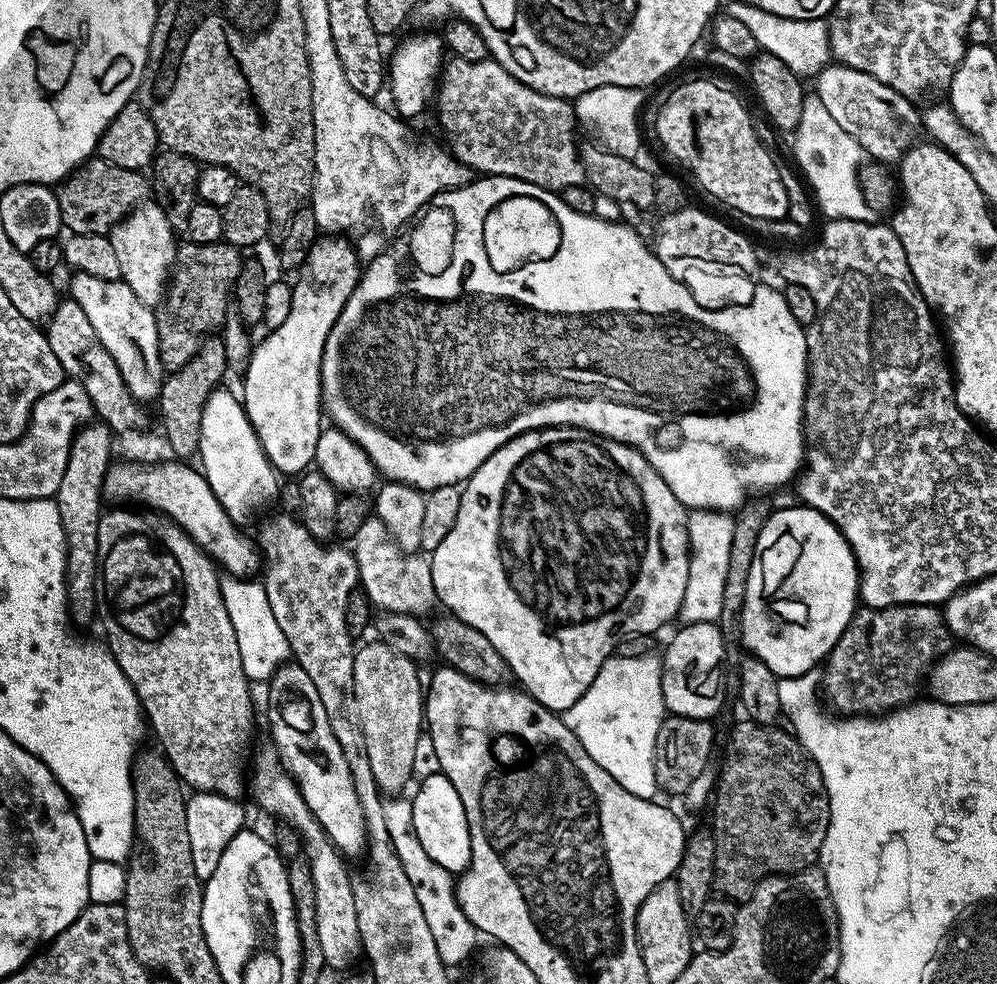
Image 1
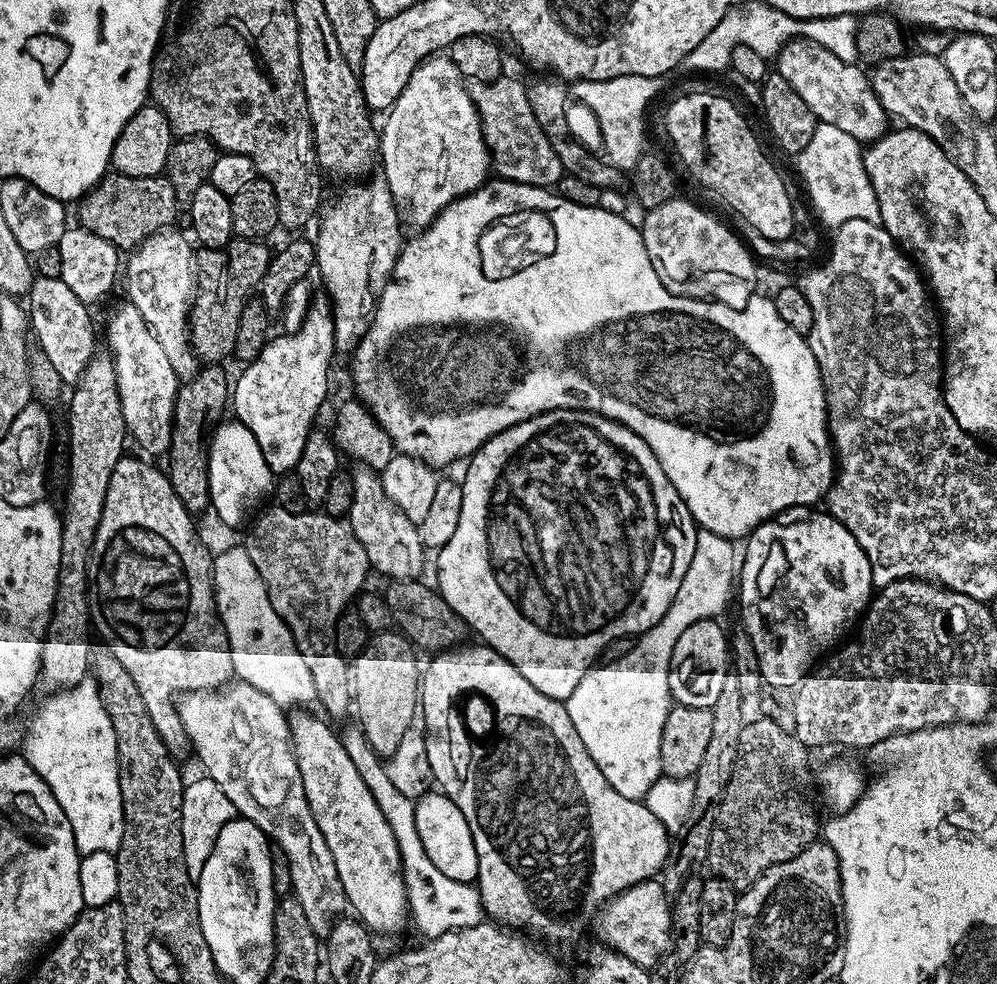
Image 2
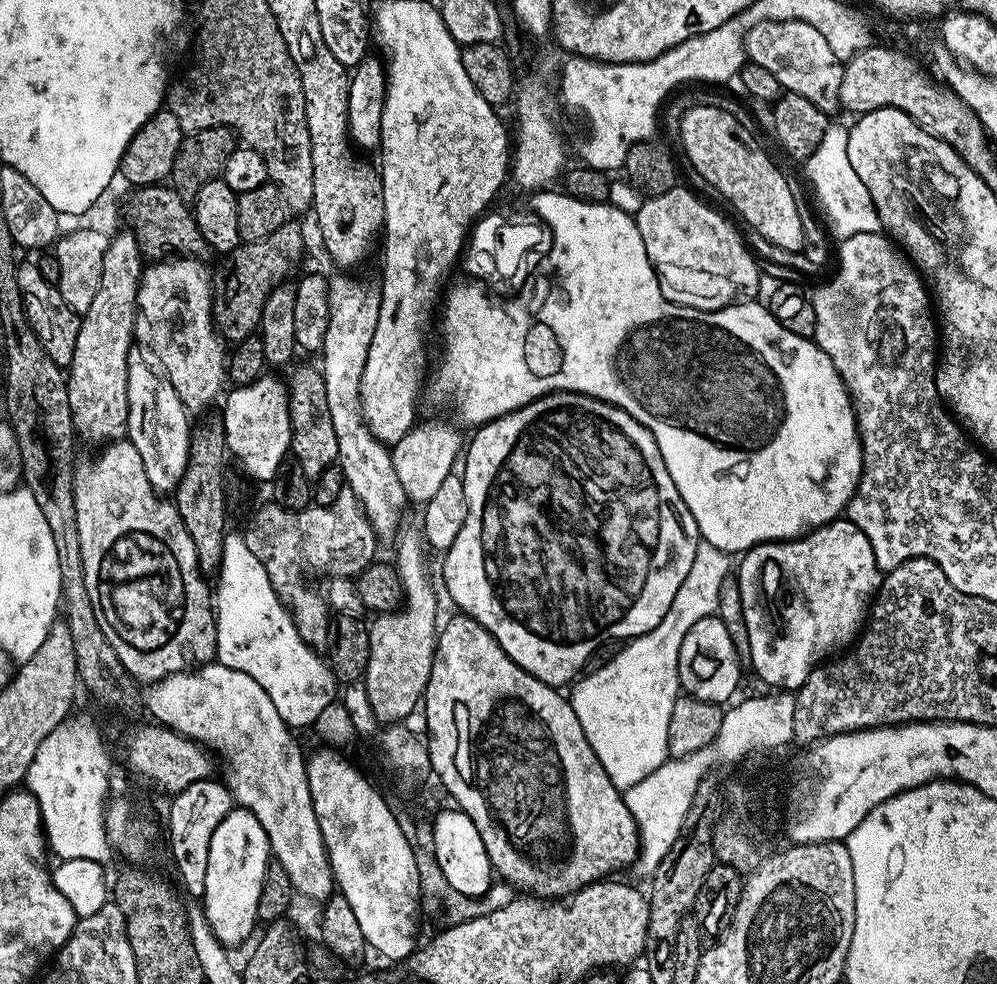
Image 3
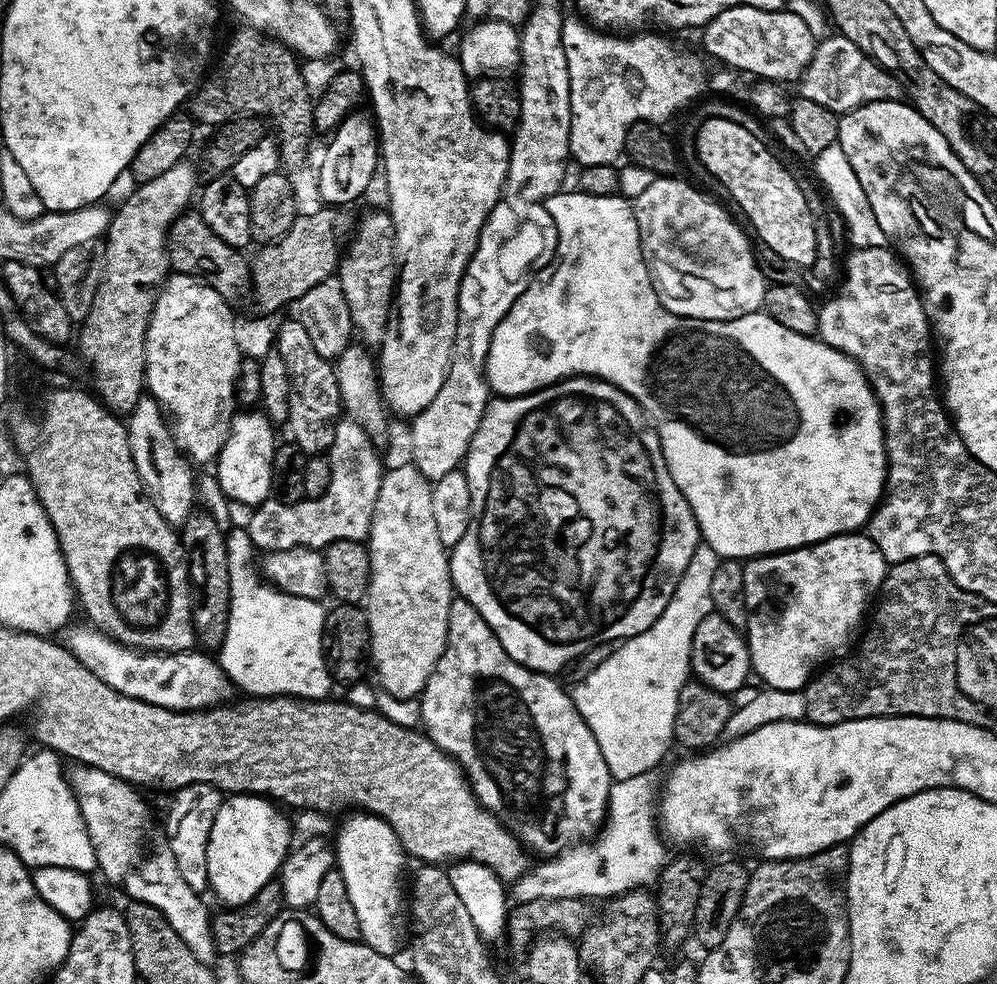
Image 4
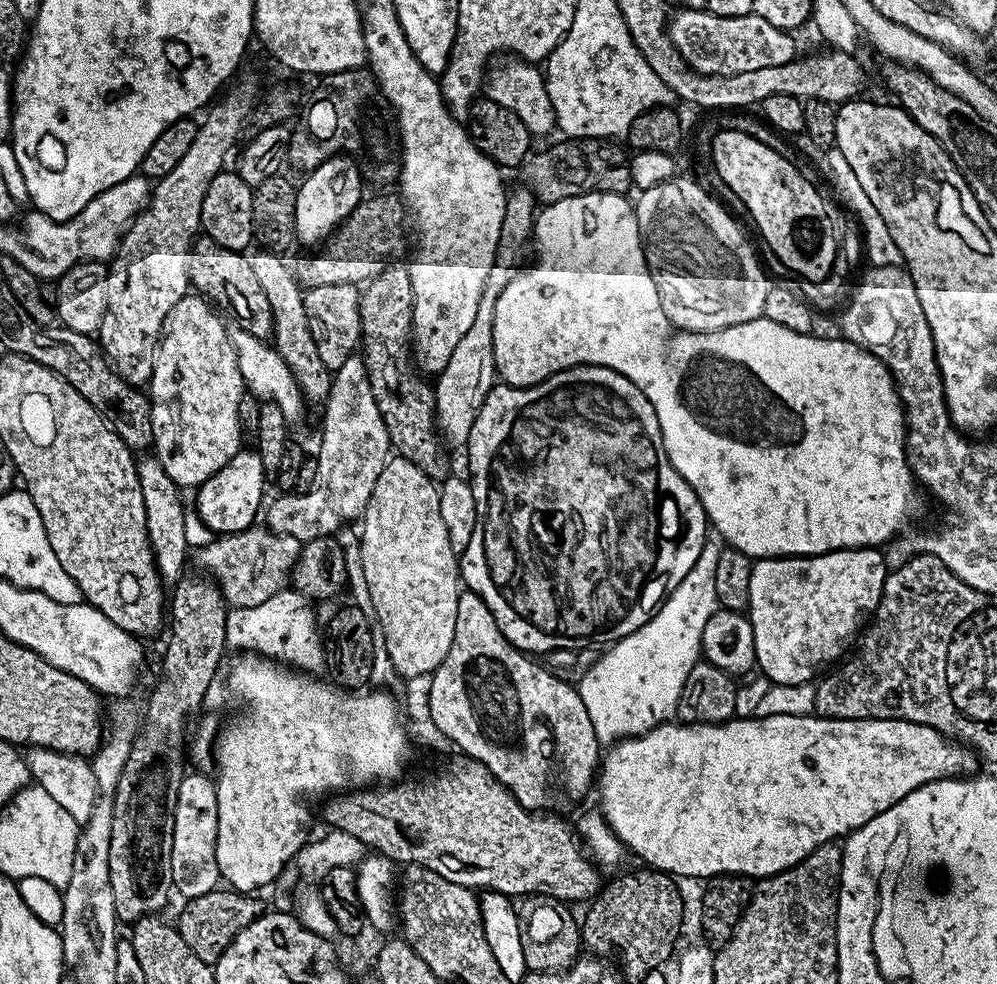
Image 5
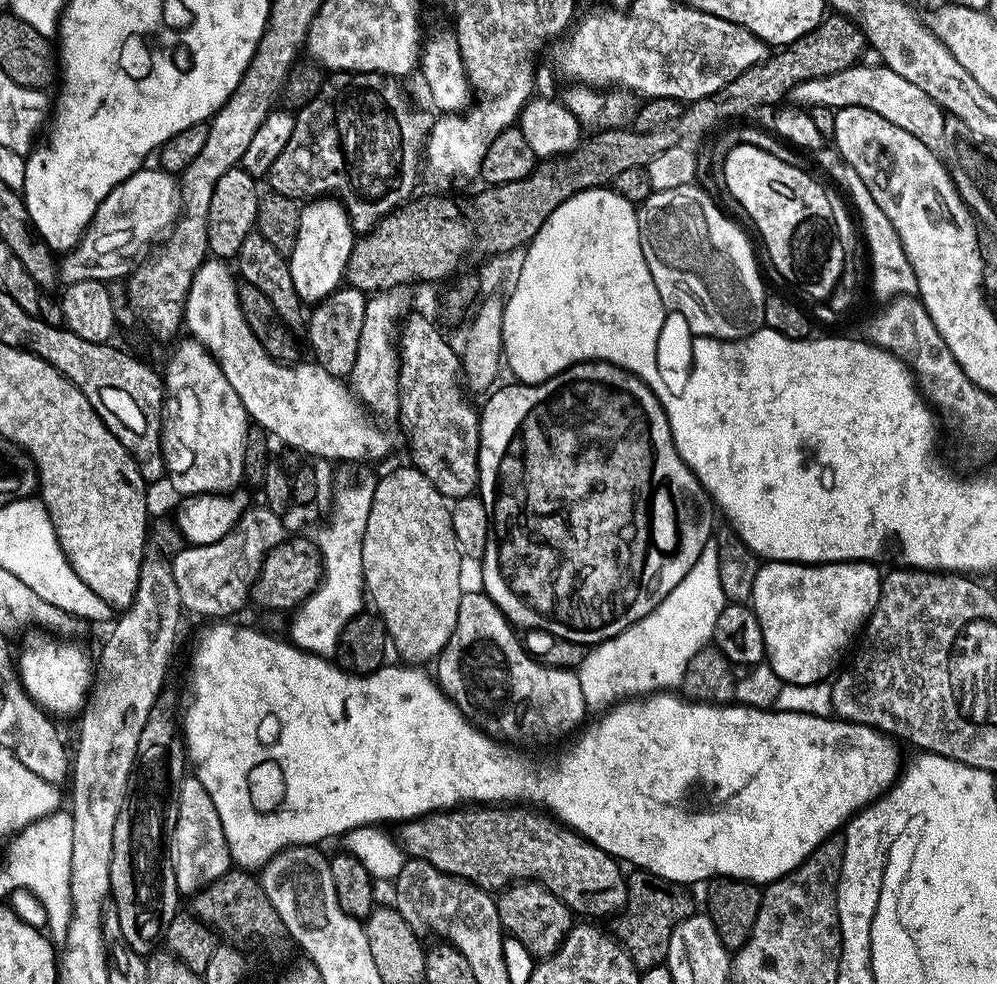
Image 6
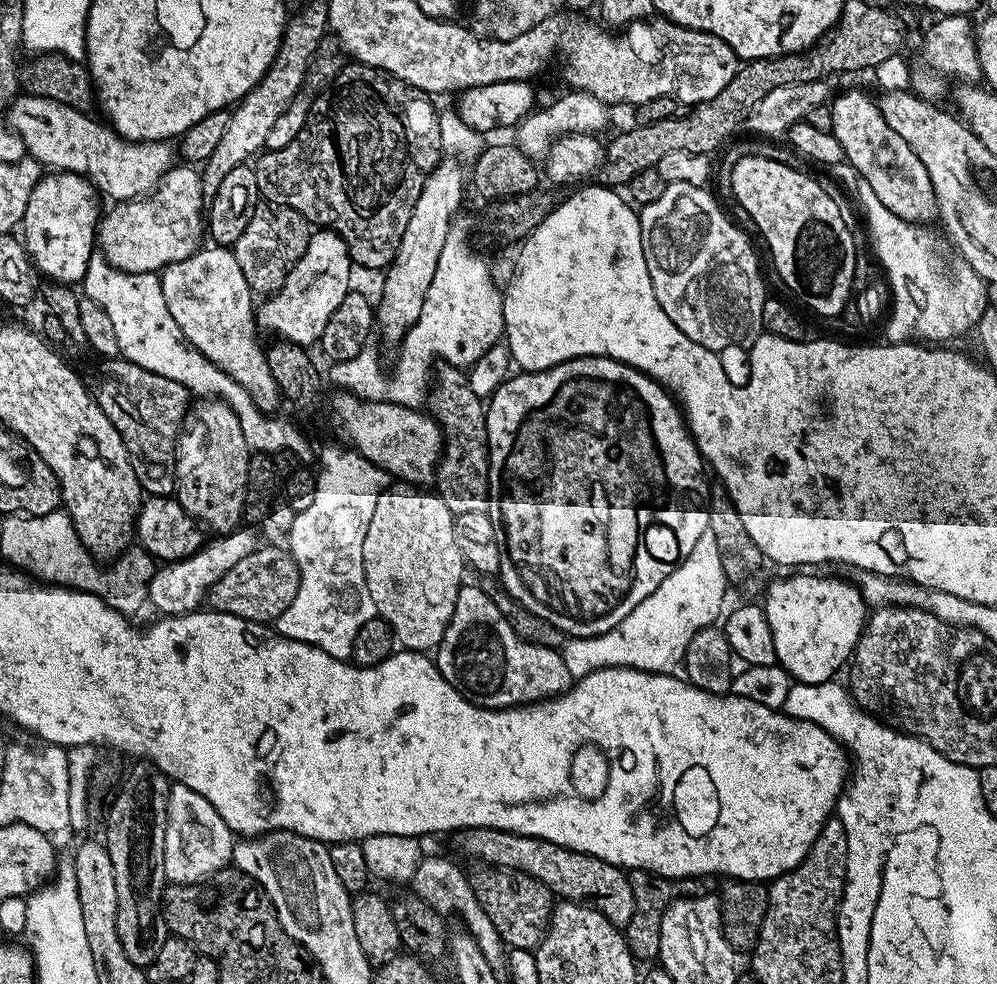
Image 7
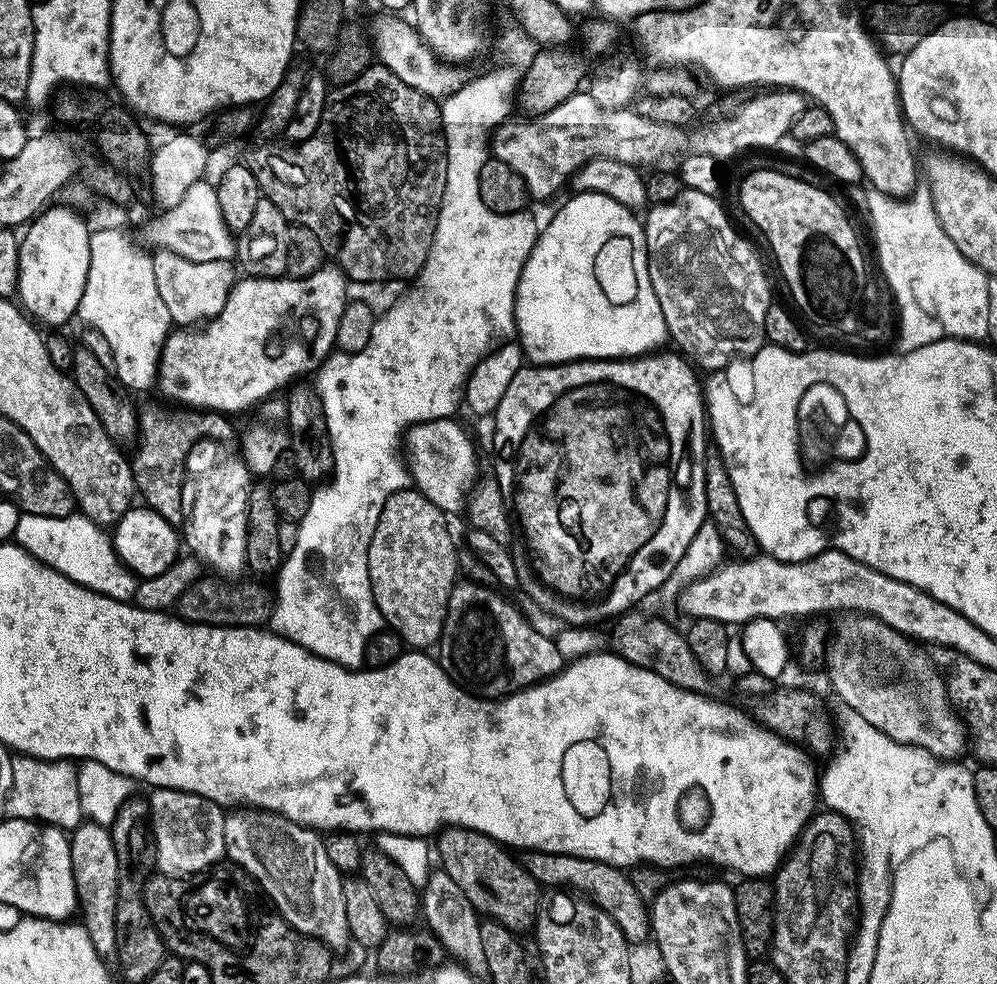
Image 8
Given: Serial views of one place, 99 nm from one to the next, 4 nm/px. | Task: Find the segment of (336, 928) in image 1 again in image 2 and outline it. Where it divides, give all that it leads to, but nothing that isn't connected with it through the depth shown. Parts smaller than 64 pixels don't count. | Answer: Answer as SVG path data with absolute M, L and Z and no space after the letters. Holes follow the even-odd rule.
M243 682L229 683L219 690L187 693L179 701L178 707L194 756L196 752L201 766L208 771L205 772L207 779L215 782L222 794L230 798L243 819L254 822L265 836L280 843L277 844L279 851L290 858L292 892L298 902L302 902L302 910L316 935L327 937L333 924L345 915L349 902L338 878L338 866L334 866L330 846L326 846L326 838L322 838L322 830L318 830L318 822L314 822L314 814L308 805L306 790L302 786L302 774L298 770L298 762L292 749L292 735L288 729L285 709L274 702L274 698L262 694L262 690L254 690L254 686Z

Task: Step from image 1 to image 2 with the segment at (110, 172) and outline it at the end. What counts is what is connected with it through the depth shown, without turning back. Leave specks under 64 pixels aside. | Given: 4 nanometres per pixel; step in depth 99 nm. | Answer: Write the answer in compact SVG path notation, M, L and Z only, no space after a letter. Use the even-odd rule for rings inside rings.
M105 174L92 187L92 191L79 201L78 207L79 227L85 228L90 234L98 234L98 238L106 238L106 242L110 242L118 250L139 248L148 236L165 231L178 211L174 186L170 186L167 175L164 174L150 178Z

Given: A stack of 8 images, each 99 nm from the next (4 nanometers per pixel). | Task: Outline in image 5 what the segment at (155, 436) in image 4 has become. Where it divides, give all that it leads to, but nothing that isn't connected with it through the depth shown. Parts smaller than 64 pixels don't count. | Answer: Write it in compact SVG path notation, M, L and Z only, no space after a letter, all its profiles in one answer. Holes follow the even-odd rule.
M155 458L141 459L136 465L136 473L146 506L146 524L152 557L156 560L161 579L172 586L183 577L186 570L184 559L188 556L188 524L184 521L184 504L180 501L182 492Z

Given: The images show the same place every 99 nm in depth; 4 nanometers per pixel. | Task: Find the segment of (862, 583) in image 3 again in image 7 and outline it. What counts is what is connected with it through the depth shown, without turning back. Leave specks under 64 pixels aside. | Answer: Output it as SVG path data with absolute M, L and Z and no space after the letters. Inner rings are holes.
M784 576L781 580L776 580L768 588L768 593L762 599L762 607L766 614L766 622L770 622L770 634L774 638L774 650L776 651L776 659L778 664L788 672L793 681L801 684L821 684L827 680L833 679L837 674L836 671L843 666L844 663L853 659L856 644L860 641L860 637L864 634L864 626L870 615L869 605L865 604L864 596L860 593L859 587L855 583L852 584L848 580L839 580L836 576Z

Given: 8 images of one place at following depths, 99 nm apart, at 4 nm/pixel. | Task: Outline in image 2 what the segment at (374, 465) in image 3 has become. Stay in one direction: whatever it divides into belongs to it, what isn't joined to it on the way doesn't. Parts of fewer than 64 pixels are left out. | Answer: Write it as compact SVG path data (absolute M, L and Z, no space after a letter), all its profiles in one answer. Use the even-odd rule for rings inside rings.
M383 178L371 180L353 183L353 188L346 189L329 208L327 205L318 220L320 233L314 236L316 268L328 287L326 296L332 306L336 351L340 354L351 353L366 334L380 291L387 284L402 247L402 216L396 199ZM363 466L357 467L357 469L357 472L353 471L351 473L353 502L346 515L347 523L353 528L354 534L357 535L358 542L360 542L363 549L366 550L366 557L369 558L371 567L375 569L375 571L377 568L382 575L388 576L387 579L389 581L417 579L417 577L421 575L419 572L424 568L424 555L426 555L424 543L420 541L419 527L410 522L402 510L383 492L383 484L380 481L380 477L373 469Z

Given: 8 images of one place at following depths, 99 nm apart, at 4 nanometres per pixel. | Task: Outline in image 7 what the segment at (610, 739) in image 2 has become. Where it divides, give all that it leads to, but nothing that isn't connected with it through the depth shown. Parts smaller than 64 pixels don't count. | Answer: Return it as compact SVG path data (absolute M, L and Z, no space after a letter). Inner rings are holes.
M704 532L698 542L694 542L694 550L690 550L687 558L680 563L650 594L650 598L642 598L618 626L606 630L601 636L578 636L569 639L562 649L562 655L566 662L566 670L574 678L579 678L596 672L599 668L637 668L640 672L658 672L661 674L671 673L681 667L686 646L698 630L713 627L717 623L716 615L720 612L720 607L724 604L724 591L729 591L728 579L722 574L722 557L718 555L718 545L714 542L714 534Z

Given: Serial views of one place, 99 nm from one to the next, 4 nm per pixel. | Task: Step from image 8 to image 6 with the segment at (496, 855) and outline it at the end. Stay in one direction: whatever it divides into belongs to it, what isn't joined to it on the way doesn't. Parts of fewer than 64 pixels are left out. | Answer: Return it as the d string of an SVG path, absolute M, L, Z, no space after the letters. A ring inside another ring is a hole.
M513 882L495 897L498 918L503 931L511 939L522 942L534 958L543 958L556 952L565 934L574 926L574 914L551 892L535 882Z

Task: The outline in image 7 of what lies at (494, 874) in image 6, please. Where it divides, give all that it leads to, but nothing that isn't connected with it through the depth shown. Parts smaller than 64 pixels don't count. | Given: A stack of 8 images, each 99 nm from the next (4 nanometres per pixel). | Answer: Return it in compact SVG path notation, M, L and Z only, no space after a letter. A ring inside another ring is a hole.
M465 828L455 833L456 848L472 860L494 868L513 868L525 872L542 882L551 890L553 897L564 902L582 902L587 908L602 913L606 919L621 930L627 928L636 909L634 890L628 881L628 872L602 858L588 856L569 848L559 848L554 842L542 838L530 838L497 828Z

